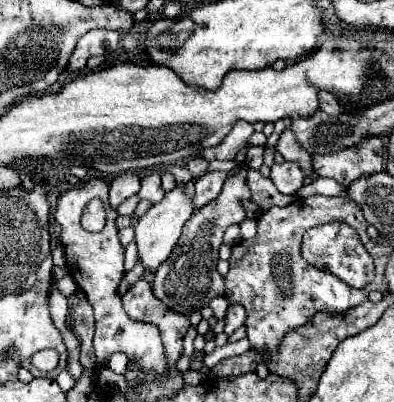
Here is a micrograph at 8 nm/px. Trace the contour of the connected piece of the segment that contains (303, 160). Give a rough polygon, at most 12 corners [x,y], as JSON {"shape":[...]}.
{"shape":[[285,130],[277,142],[277,152],[285,160],[313,174],[311,156],[299,146],[295,134]]}

